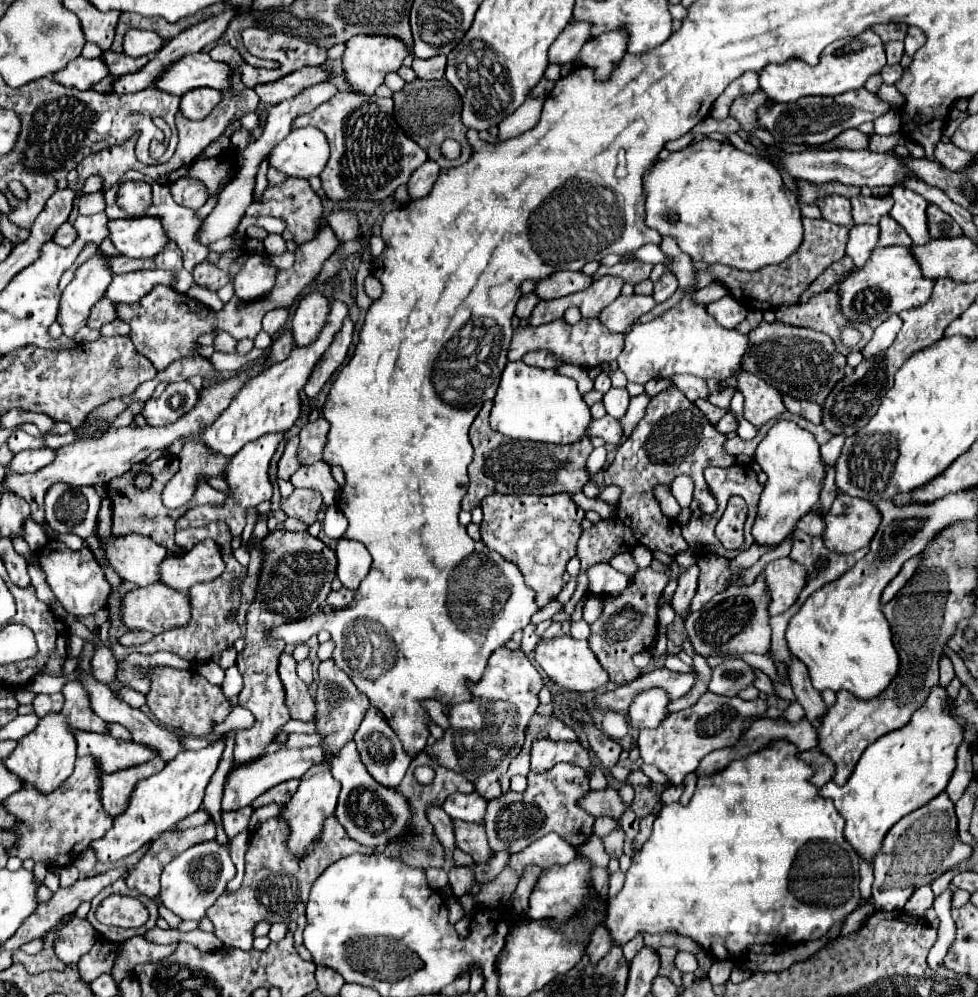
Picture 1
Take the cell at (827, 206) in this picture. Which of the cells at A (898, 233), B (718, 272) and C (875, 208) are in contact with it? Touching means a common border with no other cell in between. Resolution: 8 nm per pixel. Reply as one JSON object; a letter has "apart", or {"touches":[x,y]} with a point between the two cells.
{"A":"apart","B":{"touches":[835,223]},"C":{"touches":[851,211]}}

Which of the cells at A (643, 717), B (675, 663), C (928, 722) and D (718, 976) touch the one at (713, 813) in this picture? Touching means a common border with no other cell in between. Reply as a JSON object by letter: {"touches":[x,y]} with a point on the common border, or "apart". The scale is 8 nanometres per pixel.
{"A":"apart","B":"apart","C":{"touches":[841,818]},"D":{"touches":[724,959]}}

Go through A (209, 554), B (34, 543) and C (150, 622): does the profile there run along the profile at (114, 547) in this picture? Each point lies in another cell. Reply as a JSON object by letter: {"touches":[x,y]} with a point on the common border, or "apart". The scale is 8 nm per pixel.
{"A":{"touches":[159,567]},"B":"apart","C":{"touches":[149,584]}}

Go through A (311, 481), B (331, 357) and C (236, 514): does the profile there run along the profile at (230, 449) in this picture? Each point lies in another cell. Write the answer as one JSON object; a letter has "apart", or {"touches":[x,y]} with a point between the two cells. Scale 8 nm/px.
{"A":"apart","B":{"touches":[325,351]},"C":{"touches":[256,439]}}

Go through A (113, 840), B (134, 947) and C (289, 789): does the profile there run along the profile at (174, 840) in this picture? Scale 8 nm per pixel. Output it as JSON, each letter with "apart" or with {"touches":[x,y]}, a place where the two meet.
{"A":{"touches":[159,835]},"B":"apart","C":"apart"}

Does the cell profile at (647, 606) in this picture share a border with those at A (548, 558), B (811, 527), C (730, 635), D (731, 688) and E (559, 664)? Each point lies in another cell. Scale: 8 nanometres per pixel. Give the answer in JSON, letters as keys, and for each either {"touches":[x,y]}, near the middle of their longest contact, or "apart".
{"A":"apart","B":"apart","C":"apart","D":"apart","E":{"touches":[597,659]}}

